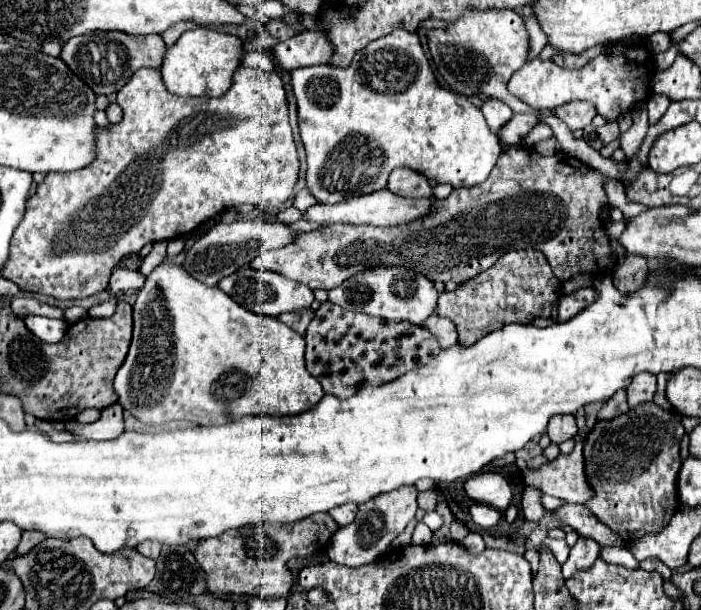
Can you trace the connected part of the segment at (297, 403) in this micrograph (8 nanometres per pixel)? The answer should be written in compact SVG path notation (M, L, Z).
M162 263L146 277L144 287L138 291L138 297L134 303L134 337L132 337L132 345L130 345L130 351L126 355L126 361L122 363L122 367L114 379L114 391L118 393L118 403L122 405L122 409L130 411L136 419L140 419L148 425L160 425L160 423L182 421L182 419L192 421L196 425L224 425L224 423L230 423L234 419L240 419L244 415L276 415L276 417L298 415L302 411L312 409L324 395L322 385L318 385L318 379L312 377L306 369L304 347L306 347L304 337L294 333L294 329L284 325L280 319L248 311L248 309L240 307L238 303L234 303L218 287L208 287L208 285L196 281L194 277L190 277L180 265Z

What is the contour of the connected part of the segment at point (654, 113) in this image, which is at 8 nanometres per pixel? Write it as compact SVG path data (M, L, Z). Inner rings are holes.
M652 95L646 101L646 109L648 109L648 119L662 119L662 113L666 113L670 105L670 99L664 95Z

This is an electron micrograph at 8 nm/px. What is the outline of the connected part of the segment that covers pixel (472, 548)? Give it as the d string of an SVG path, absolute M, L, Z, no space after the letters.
M470 533L470 535L462 541L462 545L464 545L470 553L482 553L482 551L484 551L484 541L482 541L482 537L480 537L478 533Z

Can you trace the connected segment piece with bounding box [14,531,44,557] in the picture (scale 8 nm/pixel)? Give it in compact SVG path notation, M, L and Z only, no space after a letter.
M24 531L24 533L22 533L22 541L20 541L20 545L18 545L18 549L16 549L14 555L18 557L18 555L26 553L28 549L34 549L42 539L44 539L44 537L42 537L42 533L38 533L38 531Z

